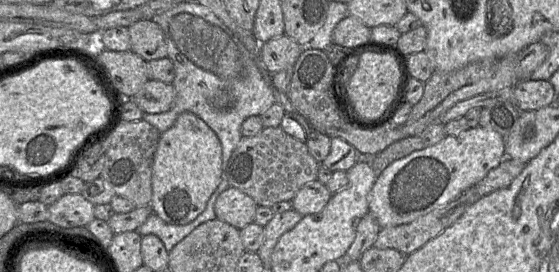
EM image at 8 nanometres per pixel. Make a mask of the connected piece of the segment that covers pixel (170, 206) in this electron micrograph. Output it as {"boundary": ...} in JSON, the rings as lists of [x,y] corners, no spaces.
{"boundary":[[[182,112],[175,123],[161,133],[152,164],[153,213],[166,223],[185,225],[206,208],[222,179],[222,146],[215,132],[197,115]]]}

